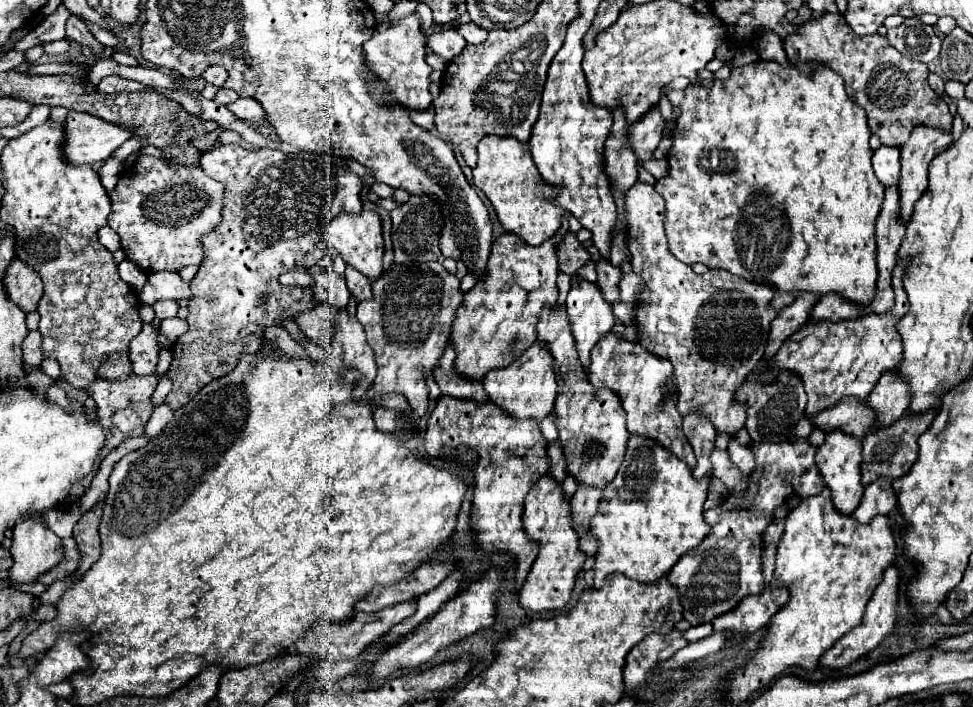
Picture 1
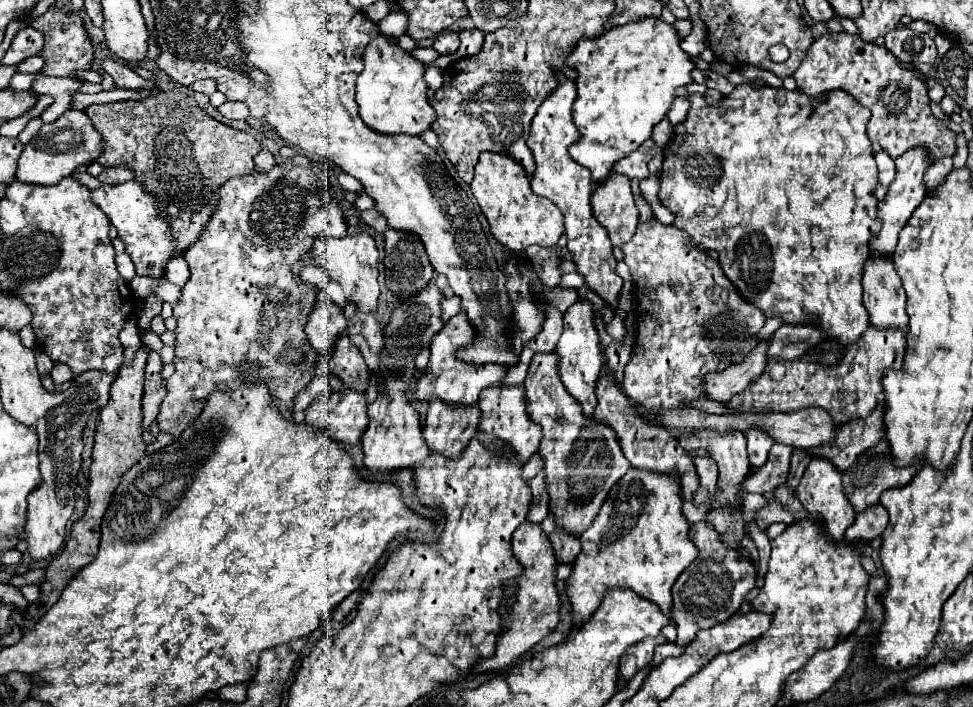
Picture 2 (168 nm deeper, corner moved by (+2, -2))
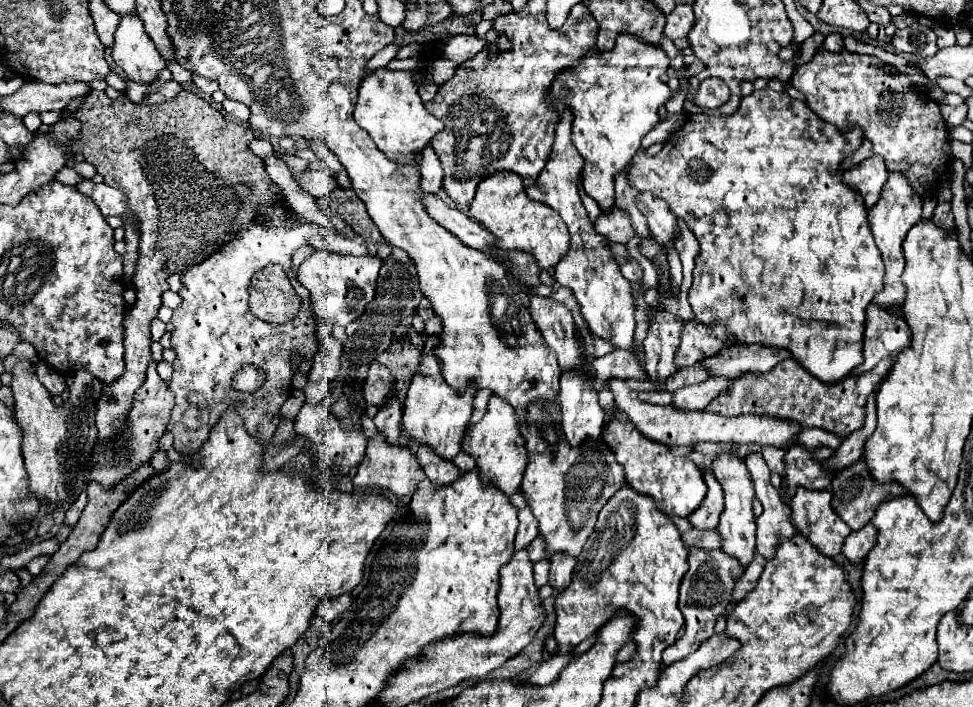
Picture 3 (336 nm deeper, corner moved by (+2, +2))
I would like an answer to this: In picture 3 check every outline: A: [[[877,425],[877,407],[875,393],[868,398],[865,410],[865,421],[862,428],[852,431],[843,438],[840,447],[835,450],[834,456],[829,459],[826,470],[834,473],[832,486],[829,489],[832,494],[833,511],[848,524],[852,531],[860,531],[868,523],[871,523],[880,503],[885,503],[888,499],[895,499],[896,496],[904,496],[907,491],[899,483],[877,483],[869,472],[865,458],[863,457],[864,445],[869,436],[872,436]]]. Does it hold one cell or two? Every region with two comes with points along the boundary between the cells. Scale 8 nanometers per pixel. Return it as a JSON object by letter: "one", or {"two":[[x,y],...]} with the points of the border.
{"A":{"two":[[862,457],[860,456],[849,466],[834,474]]}}

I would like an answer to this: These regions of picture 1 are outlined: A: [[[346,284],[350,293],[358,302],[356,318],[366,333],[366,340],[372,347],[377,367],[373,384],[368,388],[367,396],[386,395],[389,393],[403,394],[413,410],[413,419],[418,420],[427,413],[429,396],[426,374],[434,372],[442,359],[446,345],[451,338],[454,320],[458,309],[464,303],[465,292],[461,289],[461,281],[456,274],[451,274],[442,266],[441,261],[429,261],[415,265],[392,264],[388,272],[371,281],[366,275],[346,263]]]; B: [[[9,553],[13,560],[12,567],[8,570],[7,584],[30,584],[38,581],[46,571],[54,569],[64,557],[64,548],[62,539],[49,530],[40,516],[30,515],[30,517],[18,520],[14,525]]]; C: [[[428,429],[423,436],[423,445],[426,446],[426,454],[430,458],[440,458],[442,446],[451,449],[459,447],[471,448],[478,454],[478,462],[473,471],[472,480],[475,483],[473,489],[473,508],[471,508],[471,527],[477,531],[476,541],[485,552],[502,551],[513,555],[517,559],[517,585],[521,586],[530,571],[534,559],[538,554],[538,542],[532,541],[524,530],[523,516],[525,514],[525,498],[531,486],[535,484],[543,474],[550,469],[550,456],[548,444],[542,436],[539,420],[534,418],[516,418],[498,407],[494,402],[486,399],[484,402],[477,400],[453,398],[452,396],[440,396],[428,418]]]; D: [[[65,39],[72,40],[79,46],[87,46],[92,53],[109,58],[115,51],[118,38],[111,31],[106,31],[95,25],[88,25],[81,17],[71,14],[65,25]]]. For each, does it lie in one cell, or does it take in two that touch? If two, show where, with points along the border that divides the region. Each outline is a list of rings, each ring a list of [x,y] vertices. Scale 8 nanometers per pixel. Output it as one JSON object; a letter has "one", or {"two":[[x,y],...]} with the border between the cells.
{"A":{"two":[[372,281],[370,283],[372,292],[370,297],[362,299],[358,303]]},"B":"one","C":"one","D":{"two":[[89,25],[89,31],[93,36],[111,52]]}}

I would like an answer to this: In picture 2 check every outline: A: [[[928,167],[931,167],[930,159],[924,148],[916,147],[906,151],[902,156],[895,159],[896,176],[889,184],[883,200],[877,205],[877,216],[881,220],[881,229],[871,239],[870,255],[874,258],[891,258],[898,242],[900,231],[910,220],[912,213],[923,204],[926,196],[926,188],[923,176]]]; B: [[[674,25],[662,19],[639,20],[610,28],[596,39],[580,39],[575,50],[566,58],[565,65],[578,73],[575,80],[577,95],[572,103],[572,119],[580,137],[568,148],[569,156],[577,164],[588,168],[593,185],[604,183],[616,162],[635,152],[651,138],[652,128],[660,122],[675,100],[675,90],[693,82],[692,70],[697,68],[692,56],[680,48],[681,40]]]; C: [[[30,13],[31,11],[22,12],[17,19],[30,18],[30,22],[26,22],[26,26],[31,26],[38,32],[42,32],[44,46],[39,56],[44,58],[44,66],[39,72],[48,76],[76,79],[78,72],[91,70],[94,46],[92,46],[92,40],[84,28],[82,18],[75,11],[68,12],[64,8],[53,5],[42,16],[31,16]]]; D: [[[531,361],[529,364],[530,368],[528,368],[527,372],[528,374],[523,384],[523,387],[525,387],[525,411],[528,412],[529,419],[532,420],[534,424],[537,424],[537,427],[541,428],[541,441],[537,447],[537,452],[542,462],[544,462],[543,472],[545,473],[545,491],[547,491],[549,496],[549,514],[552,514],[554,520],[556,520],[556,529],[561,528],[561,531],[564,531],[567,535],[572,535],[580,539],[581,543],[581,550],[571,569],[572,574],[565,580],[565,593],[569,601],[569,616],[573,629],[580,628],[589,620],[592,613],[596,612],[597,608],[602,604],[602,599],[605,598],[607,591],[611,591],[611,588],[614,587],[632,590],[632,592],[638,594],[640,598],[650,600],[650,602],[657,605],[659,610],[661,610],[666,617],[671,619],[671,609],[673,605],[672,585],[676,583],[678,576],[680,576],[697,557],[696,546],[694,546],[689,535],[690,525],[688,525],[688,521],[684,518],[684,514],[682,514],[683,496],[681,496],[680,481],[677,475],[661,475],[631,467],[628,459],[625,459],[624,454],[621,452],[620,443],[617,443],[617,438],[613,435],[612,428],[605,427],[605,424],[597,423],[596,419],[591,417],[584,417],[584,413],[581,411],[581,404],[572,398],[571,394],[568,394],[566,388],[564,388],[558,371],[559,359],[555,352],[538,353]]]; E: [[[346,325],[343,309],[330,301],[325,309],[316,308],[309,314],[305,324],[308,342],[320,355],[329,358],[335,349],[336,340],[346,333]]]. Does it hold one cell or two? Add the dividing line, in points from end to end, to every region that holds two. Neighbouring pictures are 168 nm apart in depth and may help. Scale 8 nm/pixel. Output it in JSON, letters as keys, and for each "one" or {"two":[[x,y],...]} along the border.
{"A":"one","B":"one","C":"one","D":{"two":[[630,466],[611,488],[593,521],[580,538]]},"E":"one"}

